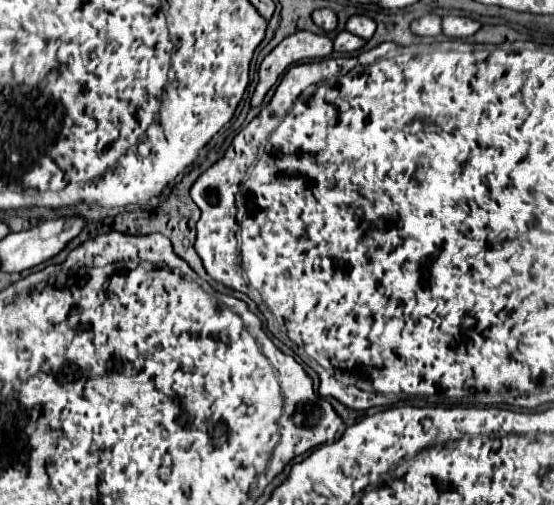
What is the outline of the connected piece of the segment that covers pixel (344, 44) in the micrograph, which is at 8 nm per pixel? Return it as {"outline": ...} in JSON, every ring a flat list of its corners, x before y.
{"outline":[[347,30,339,32,333,42,335,42,335,50,337,52,355,52,355,50,363,48,363,44,365,44,363,38,359,38,359,36,355,36,355,34,347,32]]}

